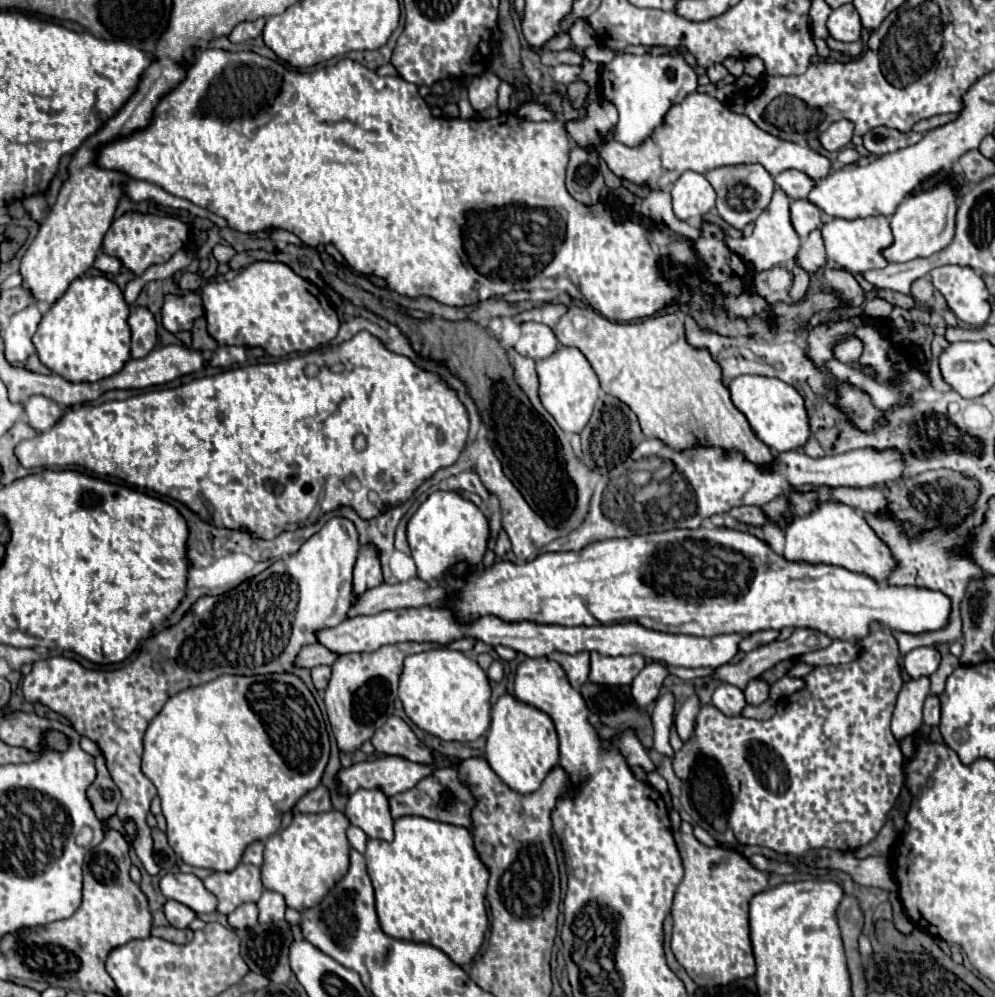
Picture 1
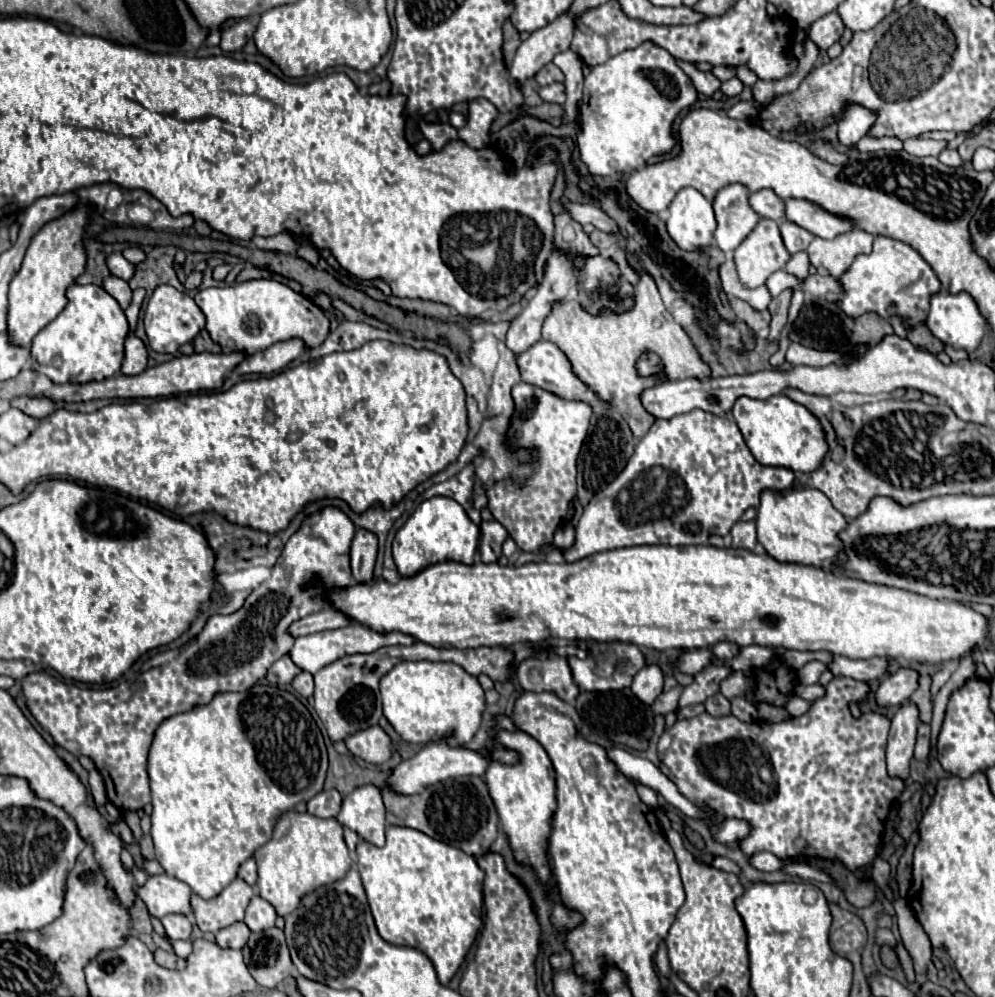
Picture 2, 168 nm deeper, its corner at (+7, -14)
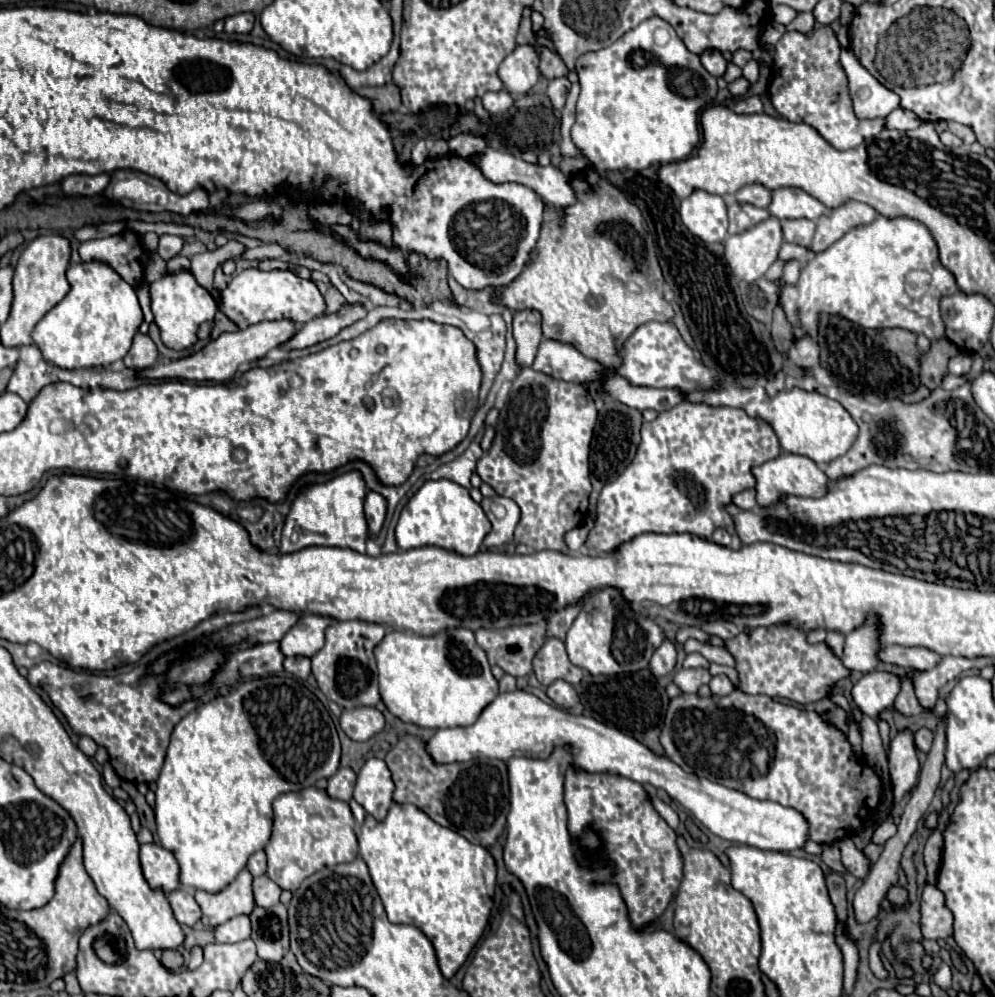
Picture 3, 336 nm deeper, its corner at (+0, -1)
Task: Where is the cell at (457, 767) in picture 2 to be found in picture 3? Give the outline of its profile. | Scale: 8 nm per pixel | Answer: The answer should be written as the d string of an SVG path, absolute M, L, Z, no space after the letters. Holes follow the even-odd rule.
M523 690L497 694L497 698L481 712L473 726L441 728L427 742L431 758L441 764L465 762L473 758L509 760L513 756L547 760L555 748L569 750L573 762L585 772L619 774L639 784L649 782L655 788L665 790L707 830L729 842L747 844L761 850L793 852L803 848L809 840L809 822L795 808L781 806L769 800L755 800L739 790L709 782L707 778L699 778L695 774L687 774L669 758L653 754L647 746L643 746L635 738L629 738L617 728L609 728L595 718L575 716Z

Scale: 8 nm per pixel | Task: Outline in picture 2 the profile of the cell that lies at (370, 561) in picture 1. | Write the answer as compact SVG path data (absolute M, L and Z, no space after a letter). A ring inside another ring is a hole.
M356 531L350 551L350 569L354 583L372 583L378 541L368 531Z

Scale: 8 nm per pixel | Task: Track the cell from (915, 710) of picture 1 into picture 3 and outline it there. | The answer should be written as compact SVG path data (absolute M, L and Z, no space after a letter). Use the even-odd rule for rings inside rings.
M909 730L899 732L889 748L889 772L893 784L895 802L901 802L905 794L917 784L919 776L919 760L913 744L913 734Z

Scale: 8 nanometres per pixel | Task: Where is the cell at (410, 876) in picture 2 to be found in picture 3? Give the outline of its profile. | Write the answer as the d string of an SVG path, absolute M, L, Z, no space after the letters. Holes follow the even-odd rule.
M393 804L387 818L381 822L367 814L357 838L359 854L369 868L369 874L381 896L389 920L393 924L417 926L427 938L431 938L439 968L449 980L465 964L469 952L479 942L488 926L497 884L497 866L493 856L487 848L471 844L461 834L439 826L413 804Z

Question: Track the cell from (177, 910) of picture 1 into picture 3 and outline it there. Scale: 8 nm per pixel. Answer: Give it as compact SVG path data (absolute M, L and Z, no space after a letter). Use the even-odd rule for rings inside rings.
M177 888L173 892L167 894L167 900L173 908L173 914L177 918L179 924L185 924L185 926L195 926L195 922L199 922L201 918L201 908L197 906L193 894L185 892L183 888Z

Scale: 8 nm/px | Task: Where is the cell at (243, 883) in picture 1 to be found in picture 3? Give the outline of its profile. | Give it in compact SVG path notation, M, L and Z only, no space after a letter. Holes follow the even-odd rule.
M243 870L225 890L221 890L217 894L197 890L195 900L203 912L201 922L205 926L215 928L239 914L251 914L251 910L255 908L251 882L253 882L251 872Z

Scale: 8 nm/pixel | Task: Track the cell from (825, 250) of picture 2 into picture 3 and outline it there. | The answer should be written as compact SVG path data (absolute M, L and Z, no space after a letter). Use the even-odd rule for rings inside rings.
M847 200L845 204L831 210L831 214L821 216L817 220L817 232L811 244L813 252L821 252L829 248L837 238L845 236L853 226L859 226L861 222L873 222L877 218L877 212L861 202Z

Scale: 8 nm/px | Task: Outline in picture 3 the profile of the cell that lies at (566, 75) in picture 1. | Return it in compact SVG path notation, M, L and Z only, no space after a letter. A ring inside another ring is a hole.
M563 76L563 78L555 78L555 80L549 82L547 96L551 98L551 102L553 102L553 106L555 106L557 110L563 110L569 88L571 88L571 82L569 82L569 78L565 78L565 76Z

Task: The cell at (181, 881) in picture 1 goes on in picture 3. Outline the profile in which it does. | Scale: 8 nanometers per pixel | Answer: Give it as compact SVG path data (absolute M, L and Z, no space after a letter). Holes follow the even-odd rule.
M141 844L141 866L147 882L153 888L161 888L165 892L171 892L179 886L177 882L177 860L173 858L173 852L165 850L159 844Z

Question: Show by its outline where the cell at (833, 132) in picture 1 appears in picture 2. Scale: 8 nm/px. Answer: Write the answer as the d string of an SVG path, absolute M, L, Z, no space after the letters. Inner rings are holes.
M846 107L846 115L838 121L838 141L846 147L856 145L874 123L874 113L864 107Z

